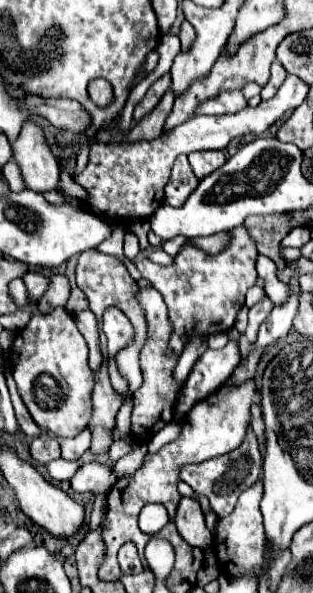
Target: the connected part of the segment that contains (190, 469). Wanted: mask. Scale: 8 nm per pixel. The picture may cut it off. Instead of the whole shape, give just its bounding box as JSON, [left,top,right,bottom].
[179,432,263,518]

